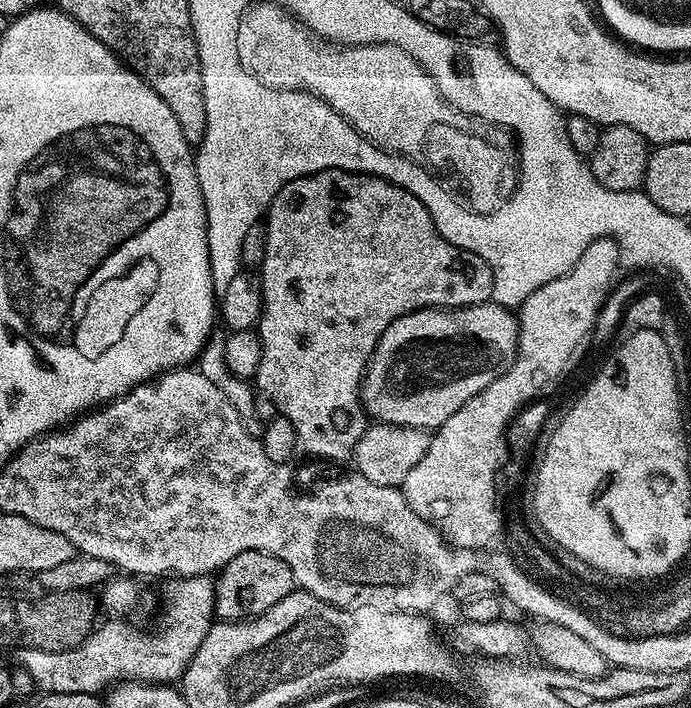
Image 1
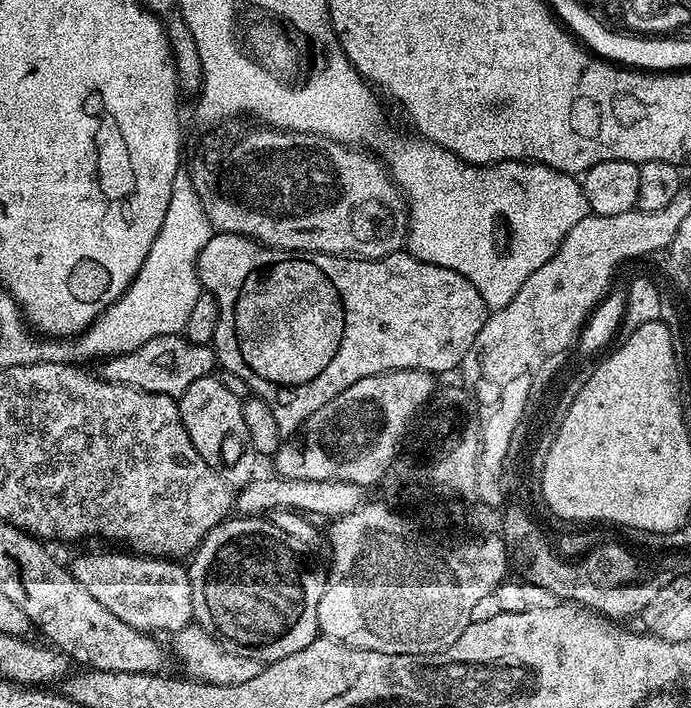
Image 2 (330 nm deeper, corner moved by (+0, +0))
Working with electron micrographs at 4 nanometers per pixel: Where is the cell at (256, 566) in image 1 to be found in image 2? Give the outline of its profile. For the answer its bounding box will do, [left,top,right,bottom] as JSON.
[187,518,325,662]

